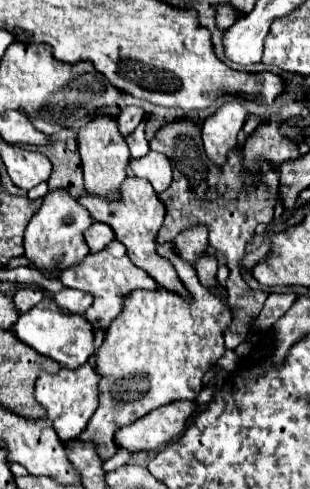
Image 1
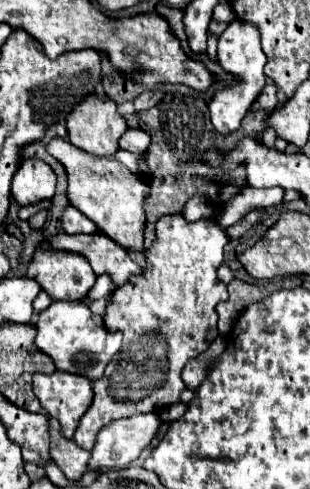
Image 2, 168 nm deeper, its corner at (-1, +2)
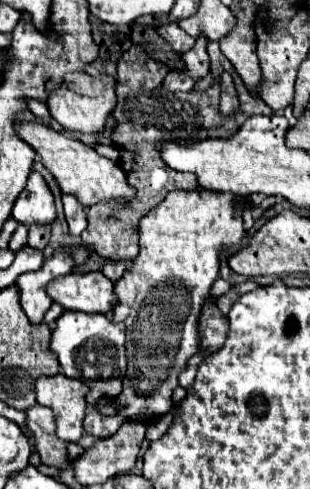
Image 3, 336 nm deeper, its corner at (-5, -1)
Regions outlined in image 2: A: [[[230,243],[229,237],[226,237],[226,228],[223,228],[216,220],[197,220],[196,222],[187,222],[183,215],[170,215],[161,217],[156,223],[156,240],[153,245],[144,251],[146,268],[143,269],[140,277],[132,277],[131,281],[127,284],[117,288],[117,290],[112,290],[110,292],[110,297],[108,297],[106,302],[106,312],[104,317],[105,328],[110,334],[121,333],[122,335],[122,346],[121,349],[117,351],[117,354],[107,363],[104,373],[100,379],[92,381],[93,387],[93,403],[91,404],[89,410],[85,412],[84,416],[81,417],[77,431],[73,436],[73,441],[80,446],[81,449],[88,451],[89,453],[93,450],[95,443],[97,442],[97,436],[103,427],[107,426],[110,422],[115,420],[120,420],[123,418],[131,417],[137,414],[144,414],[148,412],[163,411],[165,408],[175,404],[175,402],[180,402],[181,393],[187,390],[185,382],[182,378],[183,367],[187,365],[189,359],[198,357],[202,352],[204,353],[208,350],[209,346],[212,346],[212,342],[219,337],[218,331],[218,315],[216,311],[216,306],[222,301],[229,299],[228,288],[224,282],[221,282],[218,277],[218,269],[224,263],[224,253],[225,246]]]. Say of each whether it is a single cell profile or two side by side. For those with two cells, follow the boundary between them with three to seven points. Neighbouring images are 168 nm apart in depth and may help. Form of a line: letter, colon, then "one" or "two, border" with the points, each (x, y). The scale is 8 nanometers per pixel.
A: one

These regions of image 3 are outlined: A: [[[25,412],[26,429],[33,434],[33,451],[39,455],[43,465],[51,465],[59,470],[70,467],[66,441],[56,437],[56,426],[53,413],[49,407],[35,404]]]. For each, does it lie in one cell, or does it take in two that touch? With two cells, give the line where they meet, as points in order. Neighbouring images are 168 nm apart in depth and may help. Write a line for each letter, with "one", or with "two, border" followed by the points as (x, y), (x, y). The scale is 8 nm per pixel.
A: one

